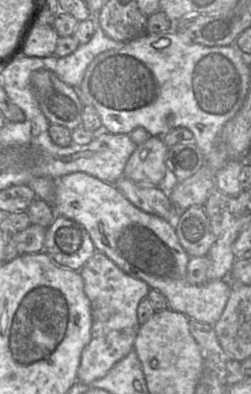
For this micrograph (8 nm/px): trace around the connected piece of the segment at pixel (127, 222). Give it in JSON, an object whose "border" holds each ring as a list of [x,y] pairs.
{"border":[[[84,172],[64,175],[55,180],[55,186],[56,197],[52,207],[56,215],[67,217],[81,224],[90,235],[97,251],[104,253],[128,275],[146,282],[150,289],[161,292],[166,297],[168,308],[171,310],[209,325],[214,325],[220,319],[231,294],[233,281],[227,277],[201,285],[189,283],[187,264],[190,256],[180,244],[175,228],[170,222],[137,208],[114,184],[99,180]]]}

